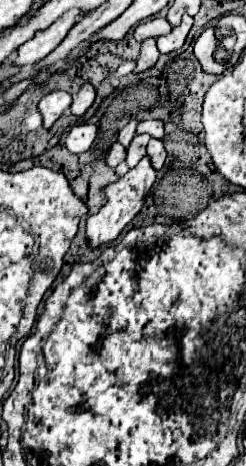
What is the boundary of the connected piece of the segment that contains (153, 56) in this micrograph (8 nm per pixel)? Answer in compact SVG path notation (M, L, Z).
M146 39L142 43L142 51L140 51L140 57L136 61L136 69L134 71L140 73L140 71L146 71L146 69L154 67L158 57L160 57L160 51L156 49L156 39Z

